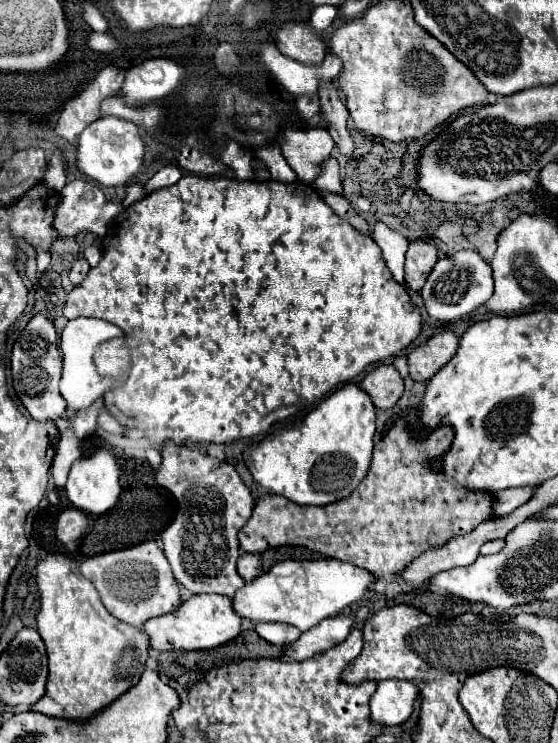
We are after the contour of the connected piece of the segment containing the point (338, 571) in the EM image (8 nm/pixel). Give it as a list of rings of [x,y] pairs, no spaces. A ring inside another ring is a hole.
[[[337,559],[283,561],[251,583],[245,583],[233,597],[233,611],[253,623],[289,623],[299,631],[307,631],[319,621],[335,617],[347,605],[359,601],[363,593],[367,593],[367,585],[371,583],[371,573]]]

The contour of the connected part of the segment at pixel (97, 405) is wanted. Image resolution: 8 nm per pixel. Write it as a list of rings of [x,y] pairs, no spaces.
[[[97,399],[93,405],[89,405],[87,409],[81,409],[79,413],[77,413],[77,419],[73,421],[73,423],[69,423],[67,419],[61,419],[59,423],[57,423],[57,427],[59,429],[67,429],[67,427],[73,427],[73,431],[75,431],[75,435],[77,437],[89,437],[89,435],[93,435],[95,431],[97,431],[97,417],[99,417],[99,413],[105,409],[105,405],[103,405],[103,399]]]

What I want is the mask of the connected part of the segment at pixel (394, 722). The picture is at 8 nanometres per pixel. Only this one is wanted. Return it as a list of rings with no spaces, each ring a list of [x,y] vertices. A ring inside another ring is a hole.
[[[379,681],[377,691],[371,697],[371,719],[383,727],[397,727],[405,723],[413,713],[417,695],[419,687],[411,681]]]

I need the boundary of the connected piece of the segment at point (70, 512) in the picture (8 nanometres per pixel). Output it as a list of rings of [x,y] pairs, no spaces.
[[[75,507],[65,509],[57,519],[57,537],[59,539],[63,539],[63,537],[83,537],[85,529],[87,529],[87,517]]]

